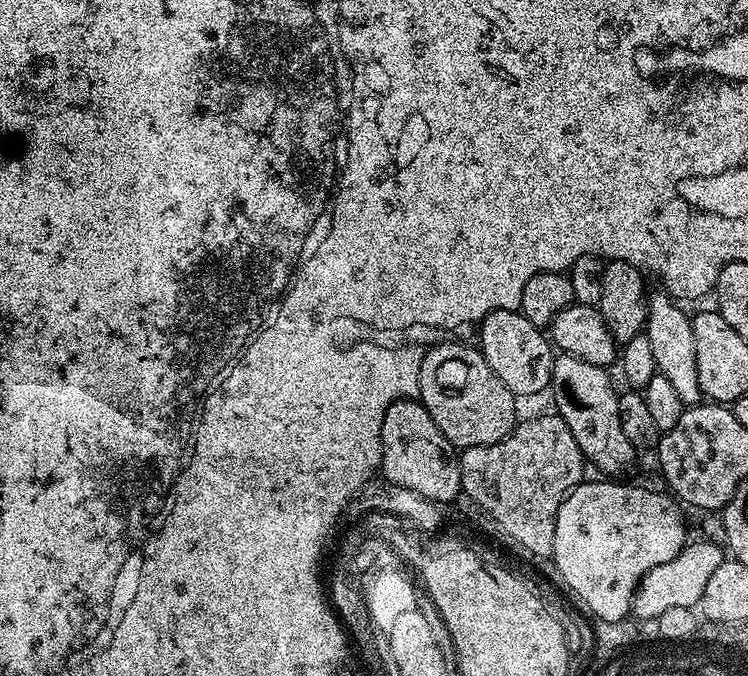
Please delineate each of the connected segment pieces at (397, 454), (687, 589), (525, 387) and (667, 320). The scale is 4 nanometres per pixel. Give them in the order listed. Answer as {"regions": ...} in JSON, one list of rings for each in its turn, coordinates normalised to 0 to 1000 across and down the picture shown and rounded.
{"regions":[[[[560,590],[528,592],[511,618],[508,643],[507,697],[520,717],[551,726],[568,740],[603,747],[604,738],[616,732],[618,701],[612,666],[586,636],[580,618],[568,607]]],[[[928,799],[916,803],[912,815],[901,825],[896,825],[896,831],[885,837],[874,837],[874,843],[864,848],[856,859],[850,882],[845,888],[844,904],[844,910],[852,919],[874,916],[884,911],[889,902],[898,901],[900,896],[929,901],[934,895],[939,873],[944,873],[944,861],[955,851],[955,843],[960,843],[960,837],[971,827],[971,817],[961,803],[957,806],[952,799]]],[[[660,459],[650,464],[639,481],[642,522],[650,530],[655,547],[684,578],[691,589],[717,586],[721,580],[731,581],[738,565],[738,534],[741,516],[734,499],[714,476],[701,469],[691,459]]],[[[873,430],[866,439],[866,476],[864,481],[864,494],[869,500],[869,512],[874,512],[874,536],[881,555],[894,561],[897,570],[901,571],[906,589],[912,592],[914,599],[924,601],[937,596],[939,581],[936,577],[936,565],[933,562],[933,530],[928,524],[928,488],[925,487],[925,475],[921,463],[914,463],[908,448],[900,444],[892,430]]]]}

